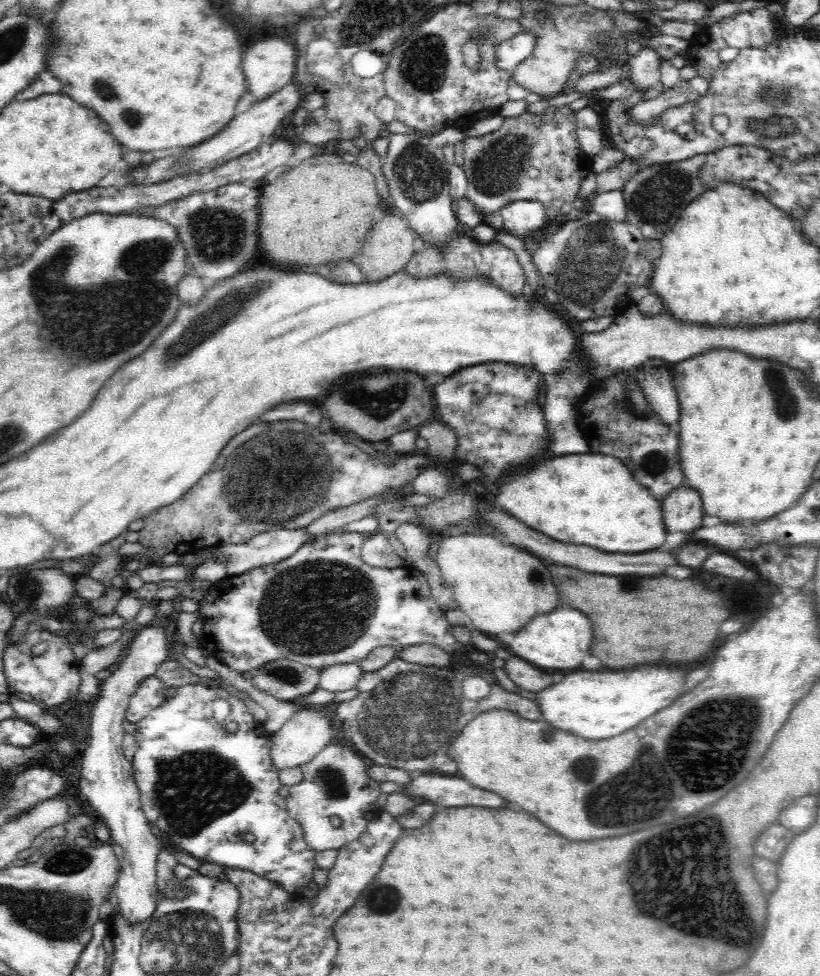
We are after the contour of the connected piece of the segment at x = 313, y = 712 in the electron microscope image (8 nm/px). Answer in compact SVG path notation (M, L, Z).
M306 706L297 710L293 717L270 738L272 746L268 754L272 759L272 765L278 769L278 772L287 768L298 768L310 762L332 740L330 721L326 719L324 712L313 707Z

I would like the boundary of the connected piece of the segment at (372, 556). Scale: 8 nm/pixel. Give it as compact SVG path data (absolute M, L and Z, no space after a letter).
M382 531L363 539L362 560L370 566L378 568L404 567L404 559L394 551L388 538Z

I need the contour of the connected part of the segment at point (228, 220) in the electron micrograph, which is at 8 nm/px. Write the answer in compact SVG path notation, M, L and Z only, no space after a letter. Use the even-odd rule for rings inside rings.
M230 183L218 186L214 190L206 192L194 192L184 198L174 198L160 206L142 206L142 210L134 214L145 214L146 216L159 218L168 224L175 226L179 232L180 240L183 242L187 254L187 267L201 278L212 278L221 280L235 275L246 263L252 254L259 248L258 238L258 204L261 197L260 189L247 188L241 183Z

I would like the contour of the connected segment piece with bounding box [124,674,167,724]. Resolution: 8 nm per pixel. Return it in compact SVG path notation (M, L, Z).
M155 674L146 676L128 700L128 708L124 712L124 721L136 724L140 722L150 710L158 708L166 698L167 686Z

